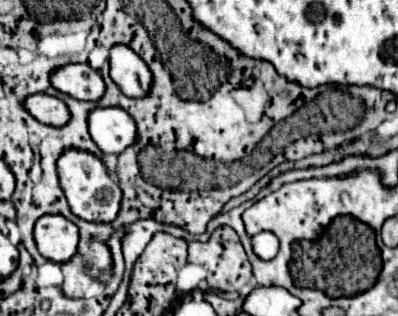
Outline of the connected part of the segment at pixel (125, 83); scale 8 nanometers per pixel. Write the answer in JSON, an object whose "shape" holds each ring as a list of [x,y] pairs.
{"shape":[[[126,45],[110,49],[110,77],[126,97],[144,97],[152,83],[146,63]]]}

